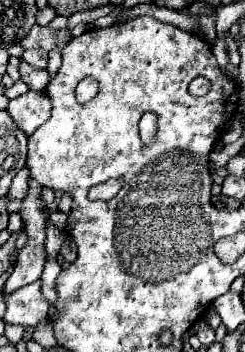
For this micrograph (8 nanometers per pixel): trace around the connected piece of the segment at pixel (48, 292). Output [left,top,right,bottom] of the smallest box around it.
[40,258,61,304]

